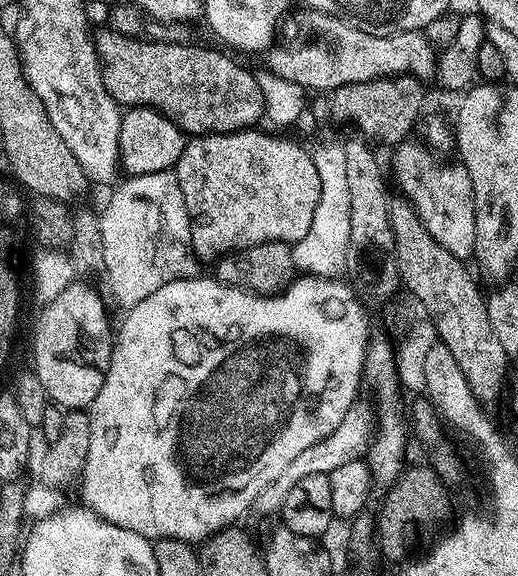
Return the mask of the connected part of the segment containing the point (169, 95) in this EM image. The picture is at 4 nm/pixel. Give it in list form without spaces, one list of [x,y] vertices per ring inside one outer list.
[[[117,30],[93,33],[102,81],[119,106],[149,106],[163,112],[191,137],[241,132],[263,119],[266,107],[257,75],[214,48],[124,36]]]

